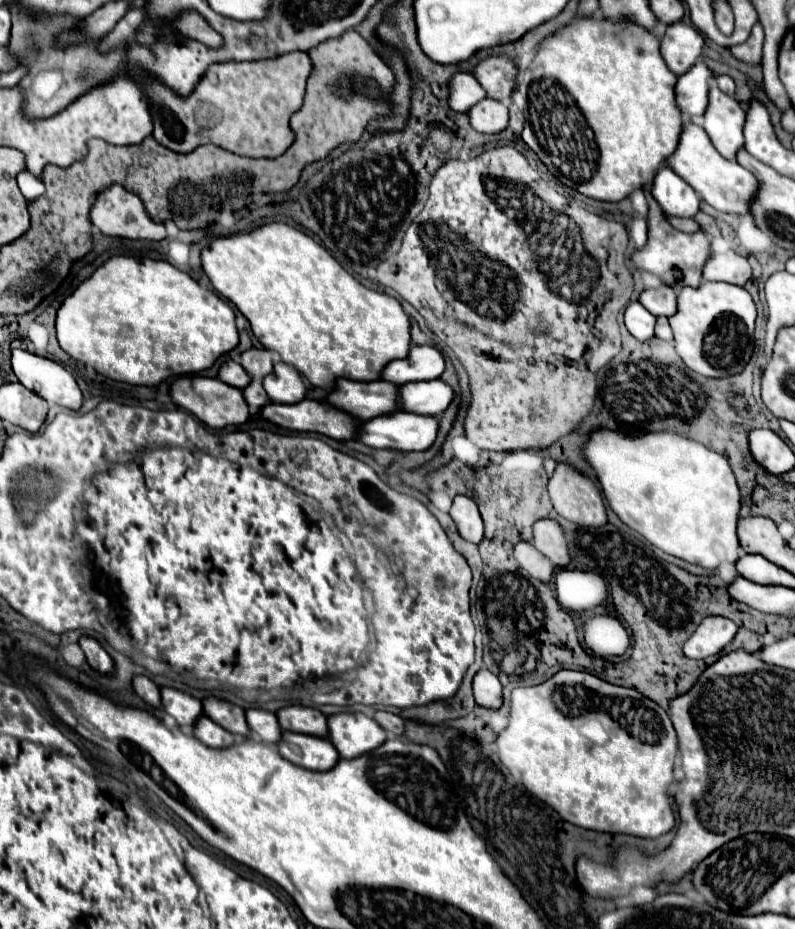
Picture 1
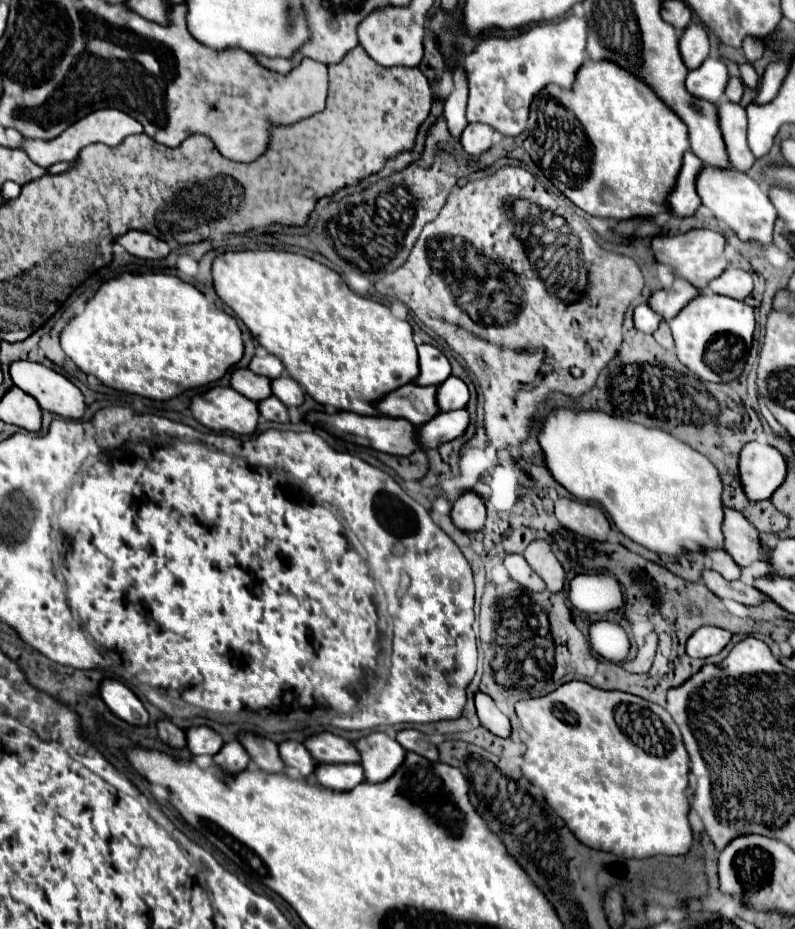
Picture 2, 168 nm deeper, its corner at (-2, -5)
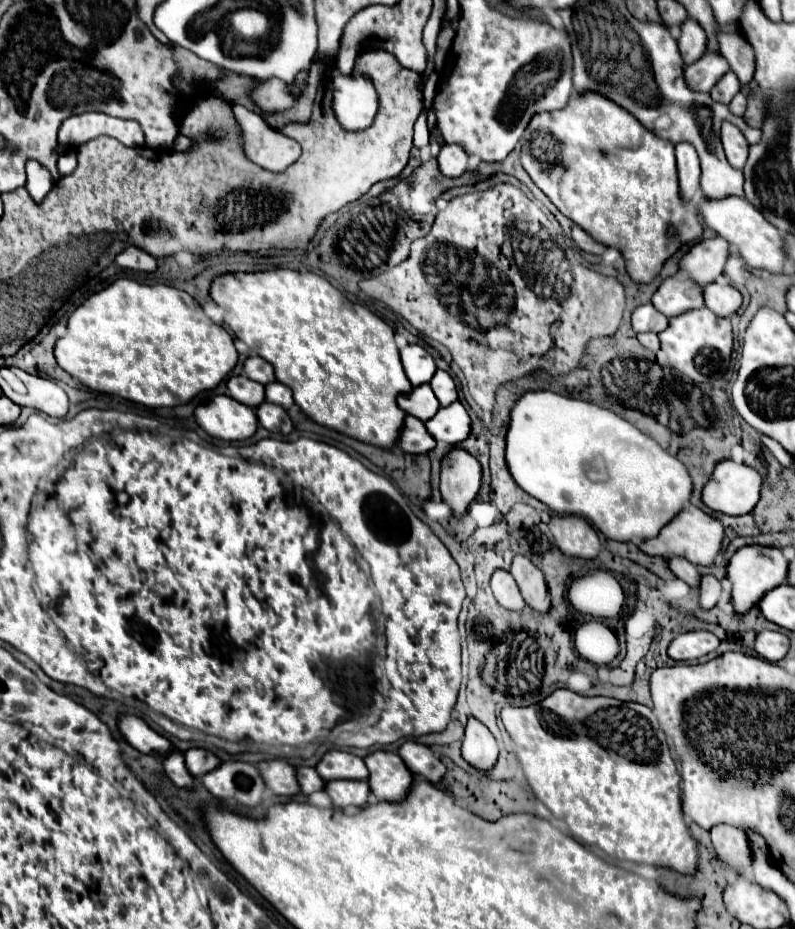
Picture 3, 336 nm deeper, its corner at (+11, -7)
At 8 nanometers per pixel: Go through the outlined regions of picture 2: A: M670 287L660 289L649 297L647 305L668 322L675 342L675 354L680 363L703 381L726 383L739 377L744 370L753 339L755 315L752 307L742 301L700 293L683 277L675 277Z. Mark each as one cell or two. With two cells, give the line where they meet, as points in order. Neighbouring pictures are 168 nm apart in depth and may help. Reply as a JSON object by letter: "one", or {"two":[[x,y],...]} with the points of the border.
{"A":{"two":[[700,294],[690,300],[668,322]]}}

